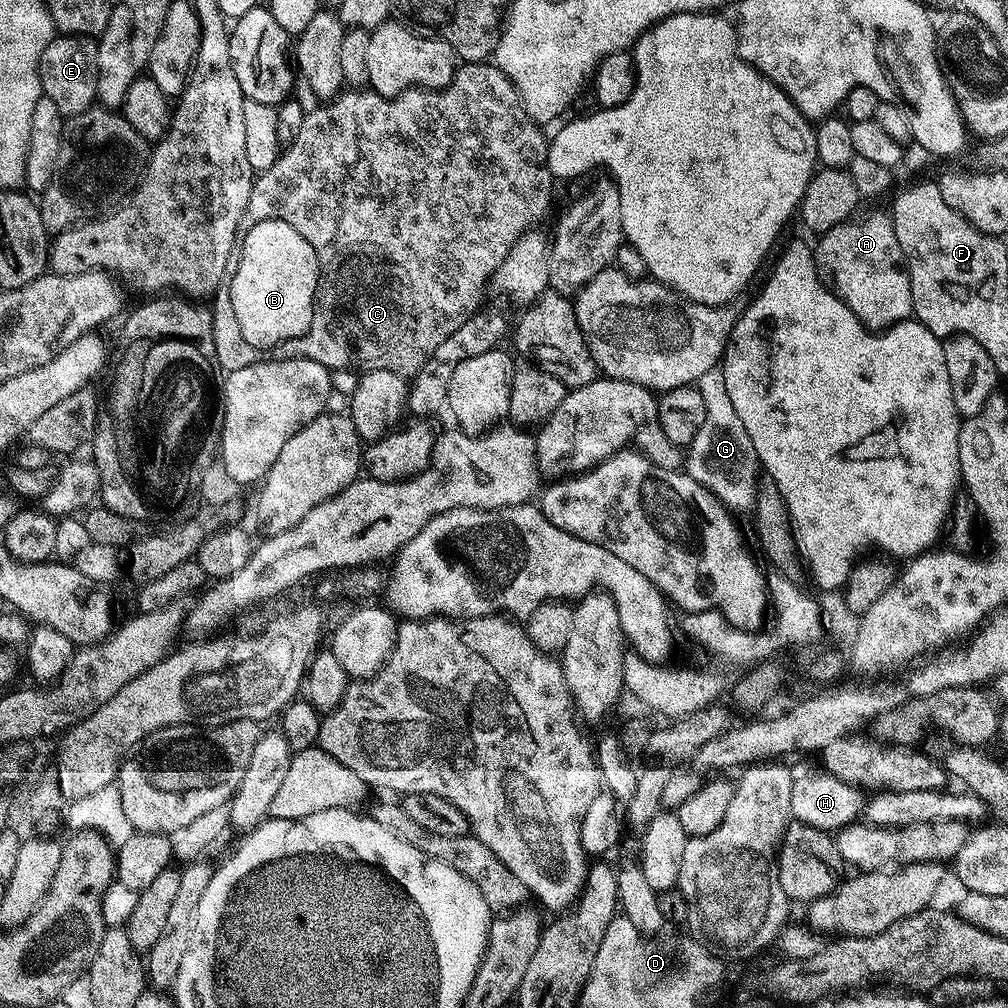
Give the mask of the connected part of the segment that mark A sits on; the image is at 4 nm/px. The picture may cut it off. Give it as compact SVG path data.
M887 211L868 212L865 216L853 215L851 220L838 222L834 230L826 230L815 241L816 269L822 283L842 301L867 328L883 330L901 324L913 315L912 295L910 294L910 278L908 268L904 265L902 246L898 246L898 238L894 238L892 217Z

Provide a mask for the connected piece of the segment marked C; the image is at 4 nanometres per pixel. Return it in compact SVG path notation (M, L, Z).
M481 62L478 64L461 63L457 67L456 73L452 75L451 84L447 84L444 88L407 88L405 92L400 92L397 96L383 96L371 90L344 90L332 97L331 100L321 103L321 108L316 108L307 113L302 122L302 130L298 130L298 138L294 138L292 144L287 145L281 151L280 157L274 162L274 166L270 166L270 170L259 173L253 179L252 189L250 190L250 202L246 202L246 210L244 211L243 227L250 229L267 219L281 219L282 222L288 222L290 226L294 226L306 241L313 246L315 254L317 254L318 266L320 267L320 277L317 279L316 301L313 310L313 322L304 336L294 337L293 340L283 341L281 344L275 345L270 350L271 359L274 360L297 360L298 358L306 358L318 362L322 366L326 366L329 370L338 368L350 368L359 370L361 373L373 372L374 370L390 370L394 374L405 378L415 377L416 373L422 370L422 366L426 366L426 362L434 354L434 350L438 350L438 346L442 346L442 342L446 342L446 338L450 338L450 334L454 334L454 330L458 330L458 326L462 326L462 322L466 322L470 317L475 316L481 311L484 300L484 287L488 284L488 279L495 277L499 269L503 266L504 260L508 259L510 251L525 239L524 232L531 230L535 224L540 224L548 216L548 211L552 208L552 183L554 177L552 171L548 169L548 145L549 141L544 140L541 125L535 124L533 120L526 114L526 110L520 101L520 95L515 86L510 82L510 78L506 78L506 74L502 74L502 70L496 67L492 62Z

